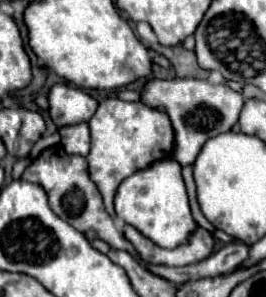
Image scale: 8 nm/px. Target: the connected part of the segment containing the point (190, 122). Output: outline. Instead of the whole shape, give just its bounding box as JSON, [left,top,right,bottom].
[141,77,243,167]

